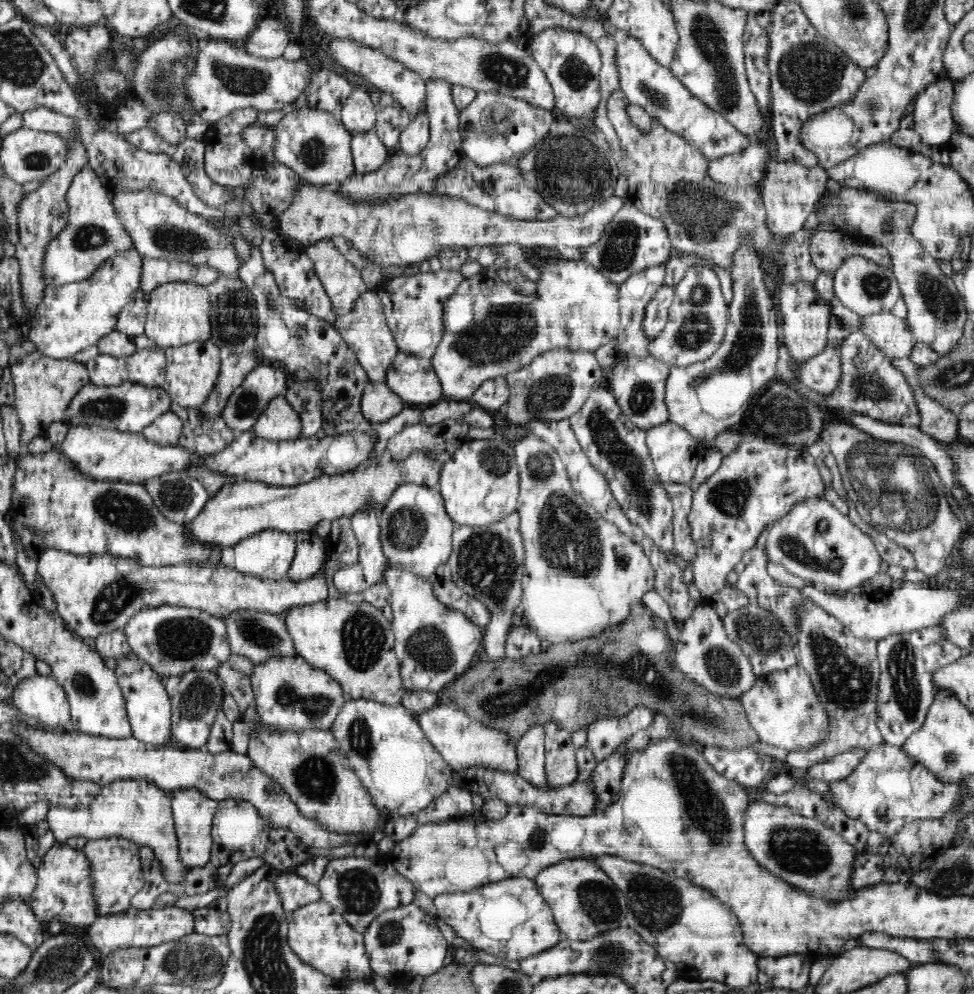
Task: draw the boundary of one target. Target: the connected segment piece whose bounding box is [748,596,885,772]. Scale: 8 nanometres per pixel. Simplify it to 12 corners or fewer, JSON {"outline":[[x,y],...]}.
{"outline":[[803,597],[798,664],[824,708],[808,750],[754,753],[804,772],[885,742],[876,720],[877,642]]}

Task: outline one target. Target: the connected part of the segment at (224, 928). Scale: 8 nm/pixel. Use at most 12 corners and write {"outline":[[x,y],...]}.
{"outline":[[227,896],[193,911],[195,932],[226,935],[230,930]]}

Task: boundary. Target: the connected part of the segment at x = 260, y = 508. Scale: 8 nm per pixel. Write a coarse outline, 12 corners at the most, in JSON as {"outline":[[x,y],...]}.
{"outline":[[430,451],[341,475],[221,487],[185,528],[201,548],[263,530],[382,513],[400,485],[439,484]]}

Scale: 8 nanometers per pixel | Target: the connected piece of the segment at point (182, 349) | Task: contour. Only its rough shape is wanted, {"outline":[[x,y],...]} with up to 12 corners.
{"outline":[[211,339],[167,348],[163,389],[198,408],[216,387],[220,347]]}

